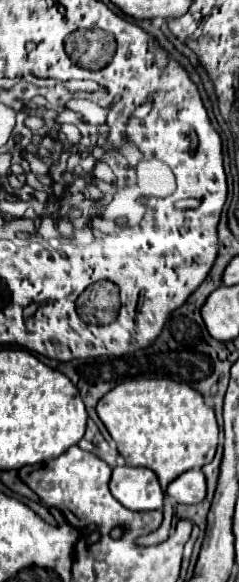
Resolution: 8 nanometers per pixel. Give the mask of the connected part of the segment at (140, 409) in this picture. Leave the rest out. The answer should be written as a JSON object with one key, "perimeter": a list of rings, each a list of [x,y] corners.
{"perimeter":[[[131,379],[107,393],[97,415],[117,443],[119,455],[129,467],[147,467],[157,475],[163,491],[189,469],[211,463],[217,449],[217,421],[211,407],[189,385],[171,379]]]}

